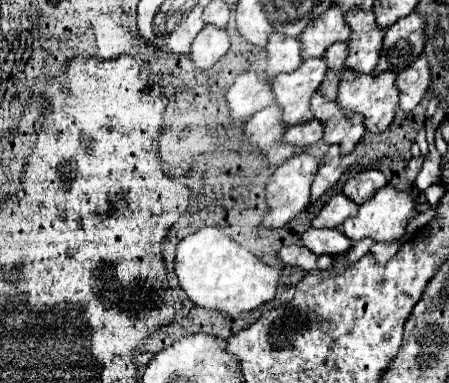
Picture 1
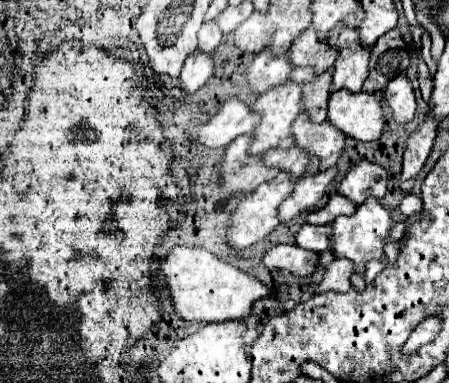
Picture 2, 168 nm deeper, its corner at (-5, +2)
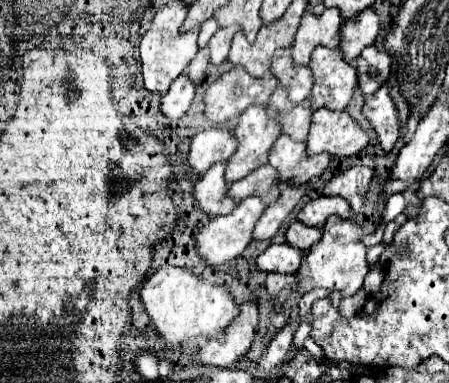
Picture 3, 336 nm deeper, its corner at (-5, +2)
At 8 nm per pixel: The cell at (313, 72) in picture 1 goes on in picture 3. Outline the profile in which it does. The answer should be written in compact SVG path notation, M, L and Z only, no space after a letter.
M248 106L248 110L236 120L232 134L236 136L238 146L226 162L224 178L228 184L266 164L268 150L280 136L280 126L276 120L268 118L264 106Z

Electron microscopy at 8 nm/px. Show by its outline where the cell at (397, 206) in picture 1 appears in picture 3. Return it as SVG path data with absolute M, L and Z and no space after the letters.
M328 218L324 224L322 240L304 254L300 270L296 272L298 294L306 294L314 288L326 288L326 290L338 290L342 298L354 296L364 282L364 276L368 274L368 264L366 264L366 248L360 242L362 228L350 220L340 220L340 218Z

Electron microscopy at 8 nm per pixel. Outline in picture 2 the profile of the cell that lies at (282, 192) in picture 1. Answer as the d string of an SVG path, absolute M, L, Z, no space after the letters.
M280 172L274 180L264 182L262 186L258 186L258 190L254 190L252 194L248 194L240 202L240 206L234 210L232 226L230 226L230 232L228 232L228 244L234 246L234 248L246 248L246 246L252 246L252 244L264 240L280 224L278 208L292 194L294 184L296 184L296 178L292 178L286 172Z

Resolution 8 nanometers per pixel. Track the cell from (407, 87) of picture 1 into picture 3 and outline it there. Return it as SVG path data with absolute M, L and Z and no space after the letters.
M382 86L376 94L372 94L372 98L366 100L362 114L372 124L372 128L376 130L380 148L388 154L394 148L396 140L400 138L400 132L398 132L396 106L394 106L392 98L388 96L386 86Z

